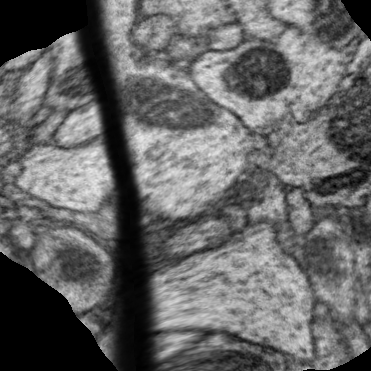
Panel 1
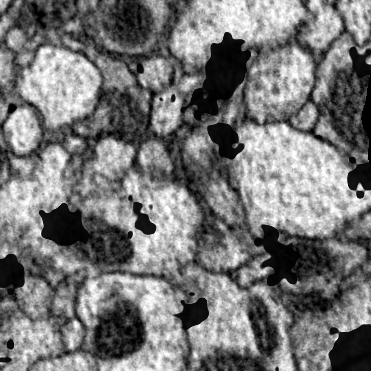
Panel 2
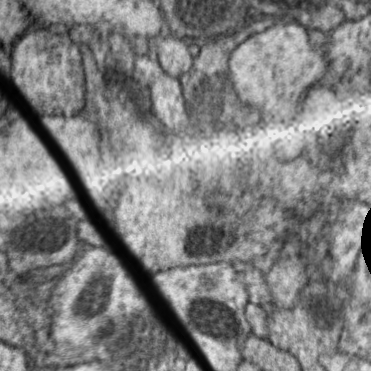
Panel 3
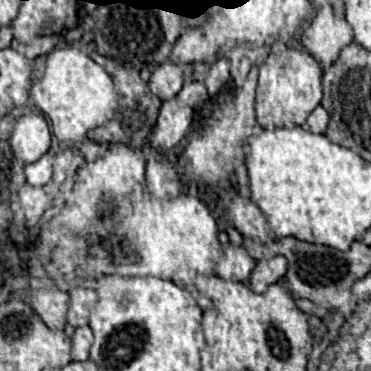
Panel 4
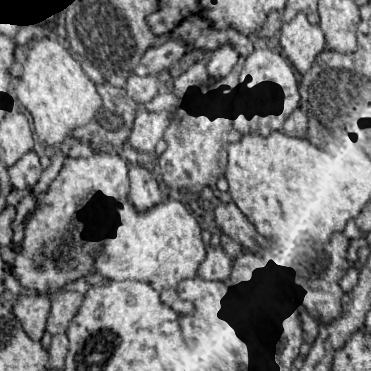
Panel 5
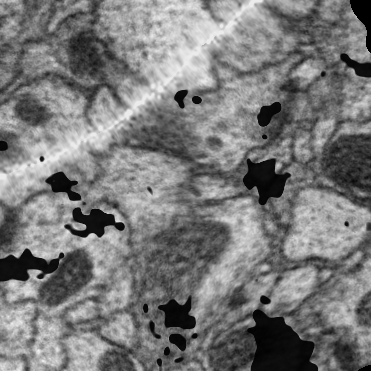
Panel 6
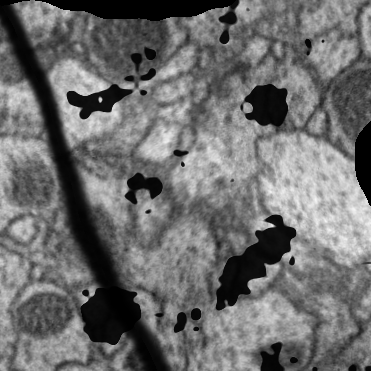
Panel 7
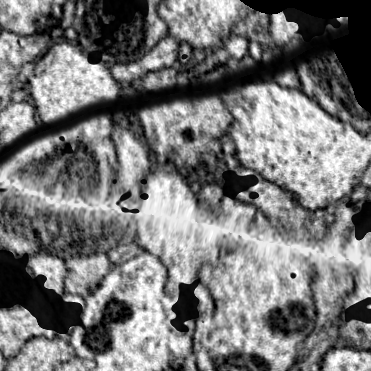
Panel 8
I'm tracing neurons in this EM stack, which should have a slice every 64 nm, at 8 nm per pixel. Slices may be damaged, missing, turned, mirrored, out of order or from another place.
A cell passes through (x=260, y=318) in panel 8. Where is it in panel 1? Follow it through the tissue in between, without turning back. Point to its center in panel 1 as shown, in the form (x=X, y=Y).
(x=355, y=142)

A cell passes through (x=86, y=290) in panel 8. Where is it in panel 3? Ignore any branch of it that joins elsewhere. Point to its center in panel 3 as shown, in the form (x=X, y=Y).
(x=253, y=280)

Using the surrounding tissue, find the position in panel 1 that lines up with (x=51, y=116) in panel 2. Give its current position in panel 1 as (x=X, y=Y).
(x=90, y=151)

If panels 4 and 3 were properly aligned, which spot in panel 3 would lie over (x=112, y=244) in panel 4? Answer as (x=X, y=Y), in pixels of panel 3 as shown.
(x=210, y=235)

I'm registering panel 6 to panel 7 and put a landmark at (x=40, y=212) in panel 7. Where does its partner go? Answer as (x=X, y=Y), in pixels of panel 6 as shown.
(x=203, y=361)

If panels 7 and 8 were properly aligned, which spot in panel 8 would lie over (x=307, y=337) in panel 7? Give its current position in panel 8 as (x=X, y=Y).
(x=306, y=296)

